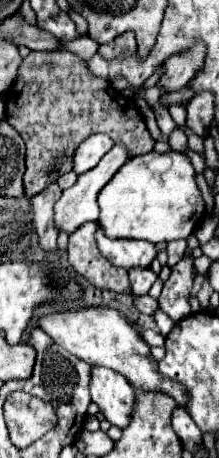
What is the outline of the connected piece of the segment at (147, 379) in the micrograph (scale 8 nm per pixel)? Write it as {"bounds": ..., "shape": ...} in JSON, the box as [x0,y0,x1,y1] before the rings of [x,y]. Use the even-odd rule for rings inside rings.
{"bounds":[40,306,186,408],"shape":[[[96,306],[72,312],[54,312],[40,320],[40,328],[76,358],[92,366],[112,368],[114,372],[126,376],[130,386],[140,388],[142,392],[162,392],[166,396],[172,396],[178,408],[186,408],[186,390],[158,372],[158,362],[150,354],[150,346],[144,342],[142,334],[116,310]]]}

